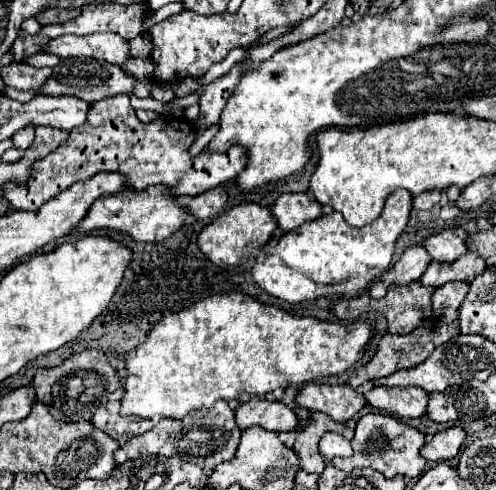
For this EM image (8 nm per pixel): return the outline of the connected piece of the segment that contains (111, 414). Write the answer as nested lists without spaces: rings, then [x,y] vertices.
[[[108,402],[106,406],[96,408],[96,412],[92,416],[92,424],[96,428],[100,428],[104,434],[112,436],[120,446],[126,440],[130,440],[132,436],[144,434],[146,430],[150,430],[154,426],[152,420],[144,420],[138,416],[122,418],[120,416],[120,402]]]

